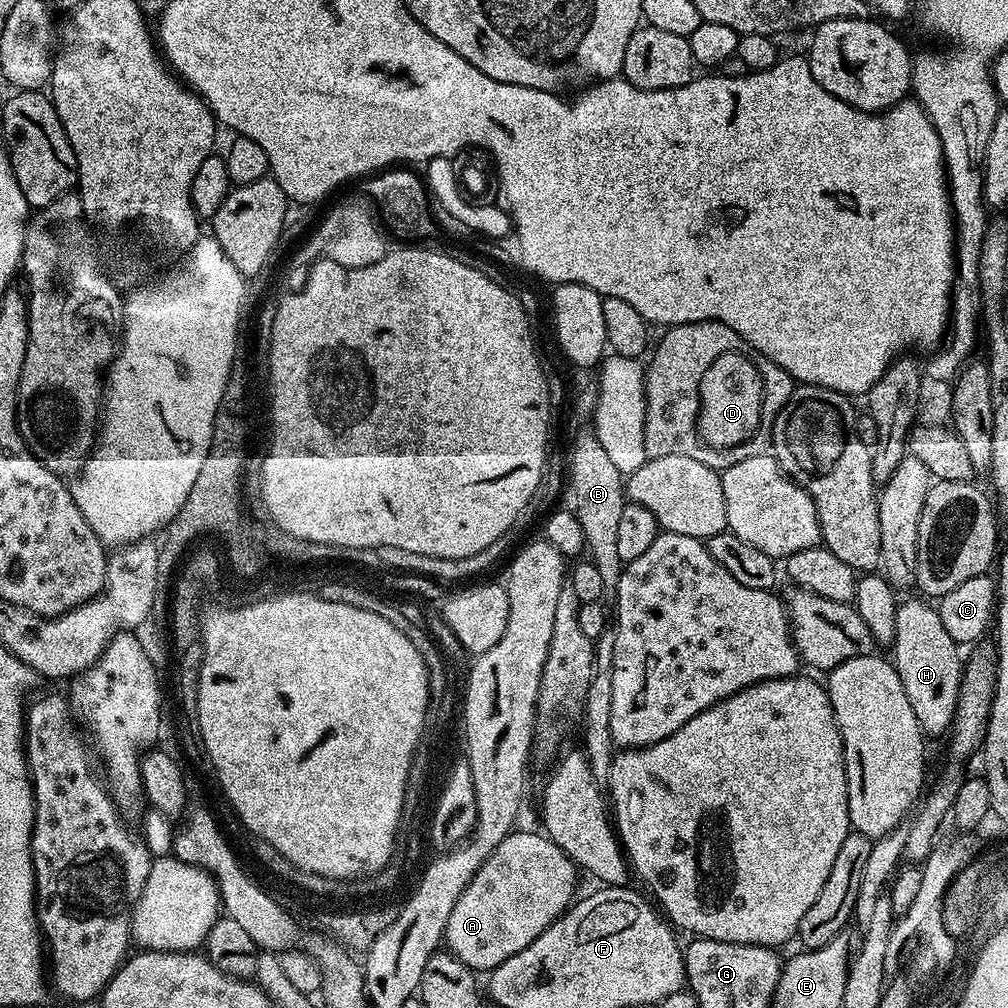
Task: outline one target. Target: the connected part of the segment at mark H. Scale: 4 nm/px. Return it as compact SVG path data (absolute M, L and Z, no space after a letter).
M901 599L896 605L896 637L891 643L890 659L896 665L898 678L902 678L902 690L906 690L918 726L925 737L932 738L951 729L964 669L961 649L950 638L946 626L942 626L939 611L933 605L931 608L927 599L919 599Z

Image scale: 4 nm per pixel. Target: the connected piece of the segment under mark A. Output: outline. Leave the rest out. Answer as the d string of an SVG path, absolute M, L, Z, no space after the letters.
M513 830L509 836L502 838L502 842L498 842L490 858L482 862L466 890L462 890L458 902L454 902L454 910L450 910L450 918L446 922L443 943L447 951L458 957L466 967L480 974L497 968L502 962L506 962L506 958L518 954L518 950L526 950L526 946L530 946L530 942L534 942L538 934L545 932L558 917L568 911L577 895L576 863L547 835L539 831L520 831Z

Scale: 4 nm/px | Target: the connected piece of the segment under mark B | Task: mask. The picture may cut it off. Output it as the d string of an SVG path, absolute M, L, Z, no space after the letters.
M593 431L577 434L570 454L570 482L574 498L573 511L582 526L585 549L601 573L607 597L615 597L623 572L623 560L618 555L618 531L622 510L625 508L626 484L624 474L611 461Z

